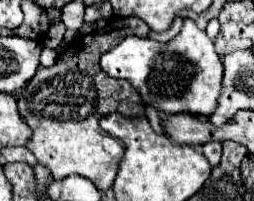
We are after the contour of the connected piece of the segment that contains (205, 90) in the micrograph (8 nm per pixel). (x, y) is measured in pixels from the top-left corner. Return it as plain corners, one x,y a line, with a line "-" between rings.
184,20
180,34
168,44
152,38
128,36
118,46
102,54
100,68
120,80
128,80
142,100
164,114
214,114
218,108
218,94
222,90
224,64
214,50
214,42
192,20

